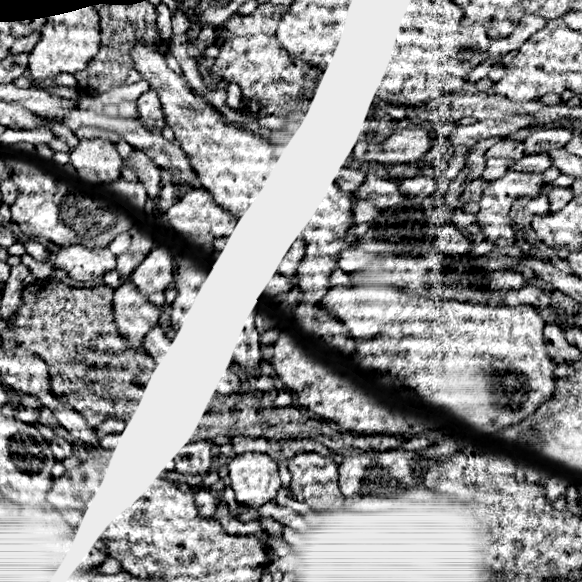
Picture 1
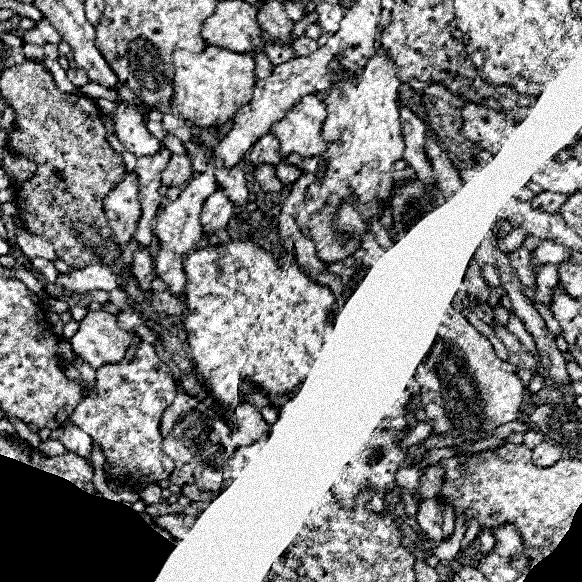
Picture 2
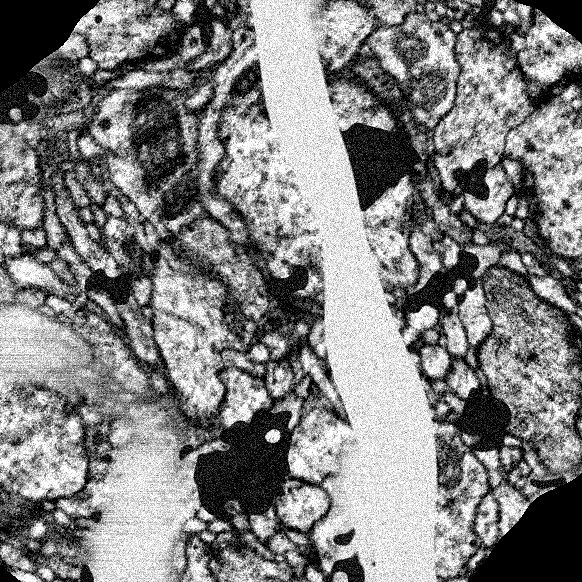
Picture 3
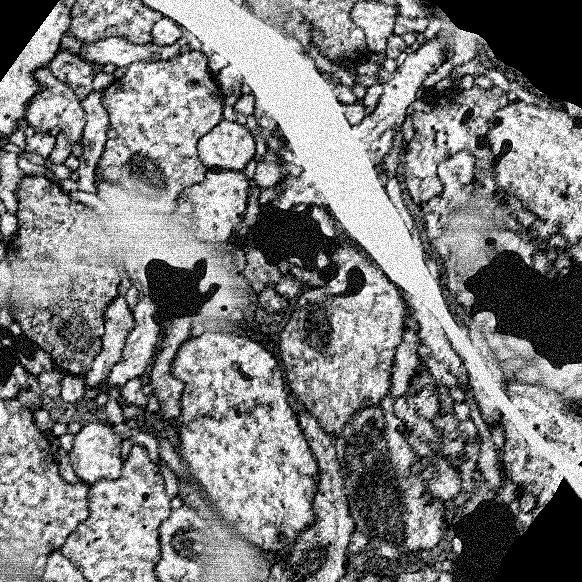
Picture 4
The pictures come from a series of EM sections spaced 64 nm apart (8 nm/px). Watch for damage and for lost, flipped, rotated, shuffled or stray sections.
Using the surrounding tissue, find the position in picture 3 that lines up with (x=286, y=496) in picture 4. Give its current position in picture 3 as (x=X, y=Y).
(x=258, y=152)

